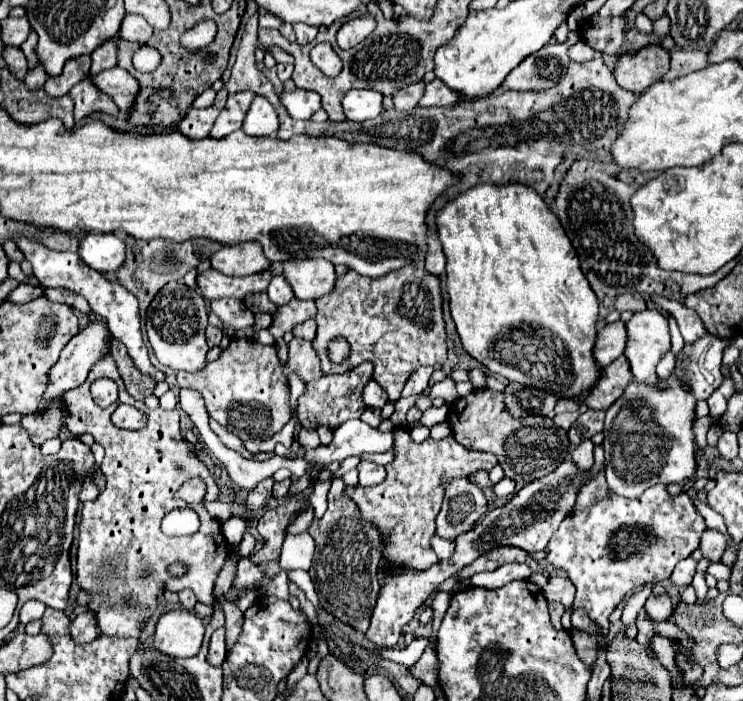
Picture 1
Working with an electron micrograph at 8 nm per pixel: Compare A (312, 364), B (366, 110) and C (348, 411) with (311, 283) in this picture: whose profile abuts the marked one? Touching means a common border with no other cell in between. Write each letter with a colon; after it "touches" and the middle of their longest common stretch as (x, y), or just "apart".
A: apart
B: apart
C: apart

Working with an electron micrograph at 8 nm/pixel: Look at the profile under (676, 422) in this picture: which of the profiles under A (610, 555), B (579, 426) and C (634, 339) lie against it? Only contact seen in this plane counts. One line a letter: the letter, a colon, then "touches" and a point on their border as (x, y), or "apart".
A: touches (641, 494)
B: touches (603, 421)
C: touches (648, 385)

